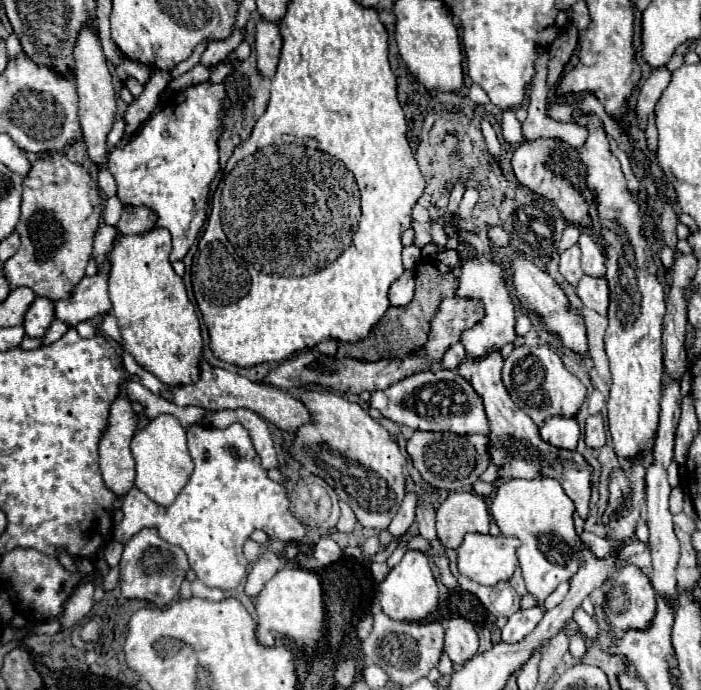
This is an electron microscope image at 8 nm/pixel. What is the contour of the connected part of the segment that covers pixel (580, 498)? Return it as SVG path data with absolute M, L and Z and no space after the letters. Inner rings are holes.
M492 352L492 356L486 356L484 360L464 360L458 366L458 374L472 384L476 394L480 396L484 404L484 412L490 422L490 434L488 434L488 454L490 462L498 466L498 478L510 480L510 478L528 478L528 476L552 476L560 480L562 488L568 492L568 496L576 504L576 512L582 520L590 516L590 492L592 492L592 472L594 468L584 460L582 454L576 450L562 450L554 448L548 442L540 438L538 426L524 414L516 404L512 404L512 398L508 396L502 378L502 356L500 352Z

